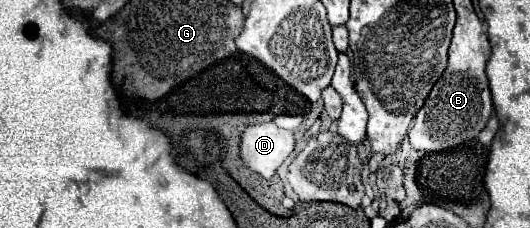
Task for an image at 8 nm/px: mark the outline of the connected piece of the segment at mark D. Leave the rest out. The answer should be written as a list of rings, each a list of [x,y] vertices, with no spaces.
[[[275,123],[249,125],[241,133],[241,161],[251,171],[269,179],[293,151],[293,131],[279,129]]]

